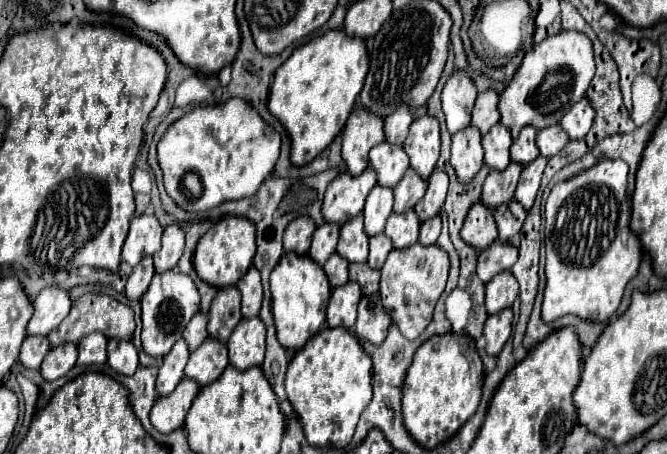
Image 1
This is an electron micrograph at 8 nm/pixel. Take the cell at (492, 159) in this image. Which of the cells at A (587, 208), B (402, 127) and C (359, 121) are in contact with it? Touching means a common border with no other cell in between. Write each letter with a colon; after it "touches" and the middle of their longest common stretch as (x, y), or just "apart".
A: apart
B: apart
C: apart

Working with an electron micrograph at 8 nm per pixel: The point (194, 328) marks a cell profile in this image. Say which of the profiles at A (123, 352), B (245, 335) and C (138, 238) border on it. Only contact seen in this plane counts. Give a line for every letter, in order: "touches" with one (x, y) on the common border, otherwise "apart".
A: apart
B: apart
C: apart

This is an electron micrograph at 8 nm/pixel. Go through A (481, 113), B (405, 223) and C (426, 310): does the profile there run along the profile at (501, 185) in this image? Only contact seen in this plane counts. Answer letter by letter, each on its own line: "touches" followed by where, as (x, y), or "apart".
A: apart
B: apart
C: apart

